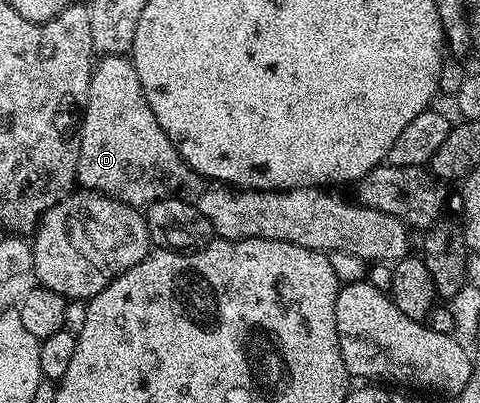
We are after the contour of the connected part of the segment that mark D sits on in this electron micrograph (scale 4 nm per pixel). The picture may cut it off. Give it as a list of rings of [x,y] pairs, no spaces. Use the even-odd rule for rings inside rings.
[[[126,55],[103,56],[92,74],[93,93],[94,98],[86,105],[86,122],[82,125],[86,138],[82,141],[82,149],[80,145],[80,156],[76,161],[77,180],[79,177],[87,190],[135,207],[149,207],[152,202],[166,201],[169,197],[189,198],[190,188],[199,184],[200,178],[176,151],[164,127],[156,123],[156,115],[140,87],[140,75],[136,75],[133,60]]]

